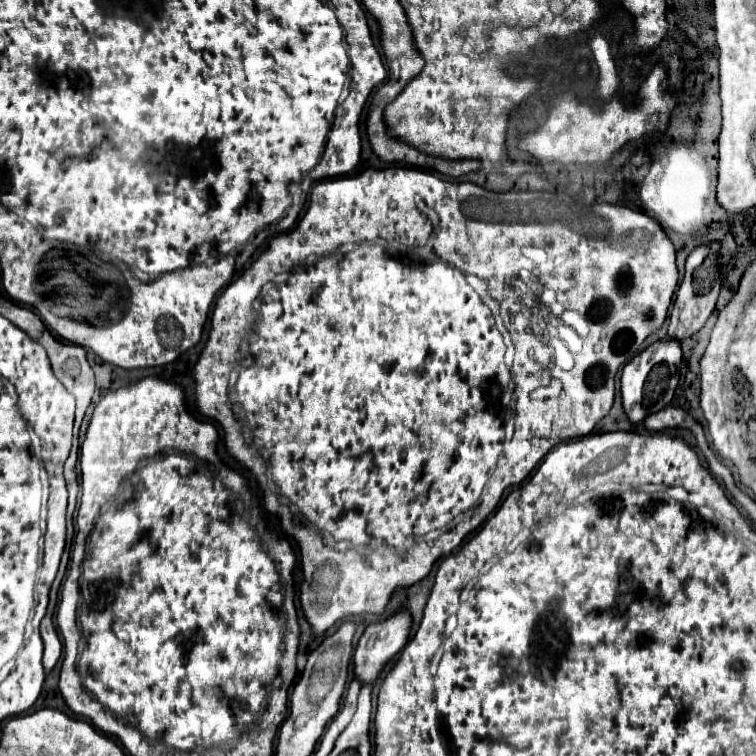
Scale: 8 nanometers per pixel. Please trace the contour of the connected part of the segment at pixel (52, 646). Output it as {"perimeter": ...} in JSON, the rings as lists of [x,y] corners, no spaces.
{"perimeter":[[[40,629],[40,635],[44,639],[44,671],[50,673],[52,667],[58,663],[62,653],[62,643],[56,635],[56,629]]]}

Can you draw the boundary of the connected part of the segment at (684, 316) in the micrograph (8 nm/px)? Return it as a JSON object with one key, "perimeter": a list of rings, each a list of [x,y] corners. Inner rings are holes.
{"perimeter":[[[714,241],[710,245],[698,245],[686,259],[686,273],[684,279],[676,291],[676,301],[674,301],[674,309],[670,315],[670,327],[668,327],[668,337],[674,339],[686,339],[692,333],[696,333],[698,329],[702,329],[702,325],[706,323],[706,319],[712,315],[716,299],[718,299],[718,291],[720,291],[720,243]]]}

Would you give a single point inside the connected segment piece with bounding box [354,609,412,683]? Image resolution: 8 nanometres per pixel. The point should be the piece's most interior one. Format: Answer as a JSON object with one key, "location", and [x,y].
{"location":[382,640]}

